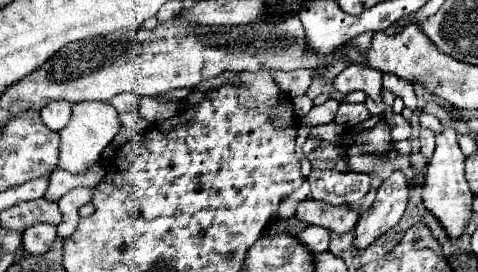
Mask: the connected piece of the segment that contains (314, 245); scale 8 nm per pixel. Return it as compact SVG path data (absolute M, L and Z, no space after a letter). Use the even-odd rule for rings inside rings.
M308 225L298 239L312 251L312 253L320 253L320 251L328 251L330 245L330 231L324 227L316 227L316 225Z

